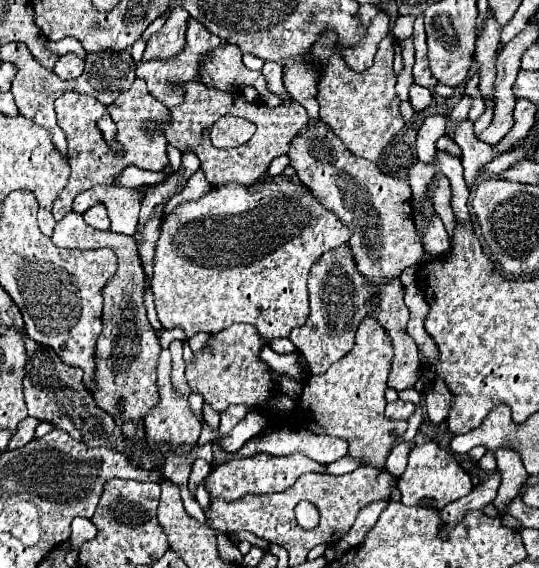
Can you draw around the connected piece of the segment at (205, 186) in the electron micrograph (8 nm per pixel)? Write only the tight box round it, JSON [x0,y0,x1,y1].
[163,169,215,215]

